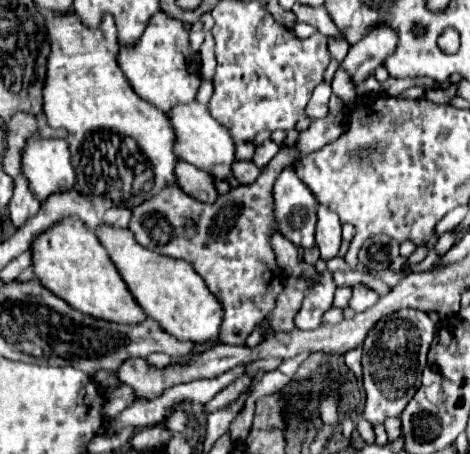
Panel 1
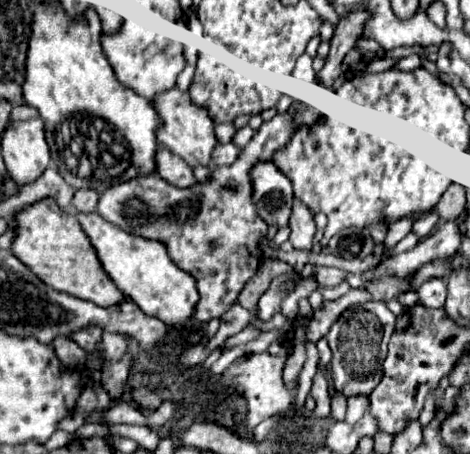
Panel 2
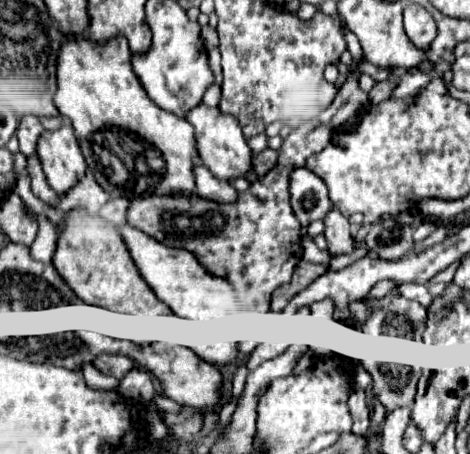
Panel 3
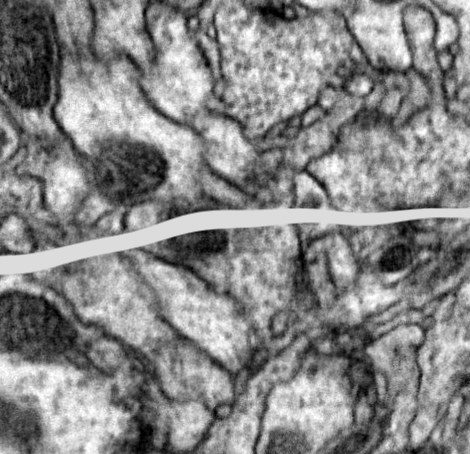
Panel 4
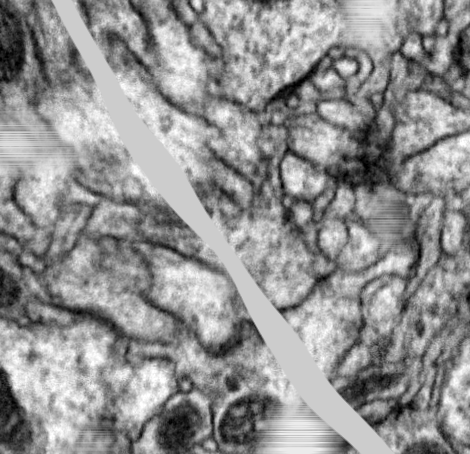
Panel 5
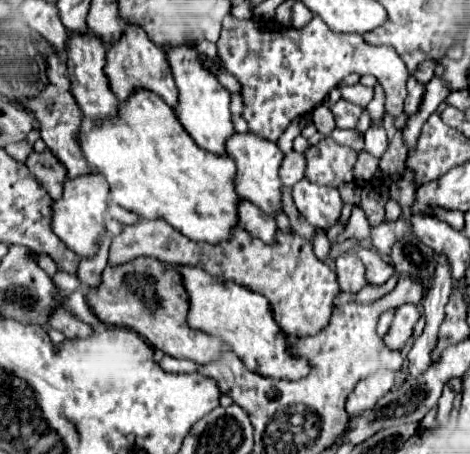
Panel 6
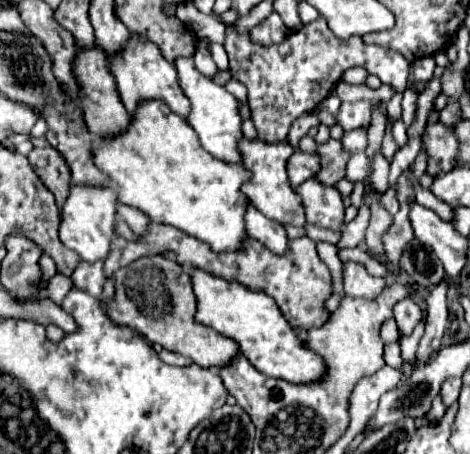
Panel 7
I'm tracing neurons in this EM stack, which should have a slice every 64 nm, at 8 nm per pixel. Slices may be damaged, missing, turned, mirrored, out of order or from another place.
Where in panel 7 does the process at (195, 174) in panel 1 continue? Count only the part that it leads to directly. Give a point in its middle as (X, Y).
(262, 229)

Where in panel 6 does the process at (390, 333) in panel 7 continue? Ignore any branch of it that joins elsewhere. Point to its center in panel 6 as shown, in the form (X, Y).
(385, 321)

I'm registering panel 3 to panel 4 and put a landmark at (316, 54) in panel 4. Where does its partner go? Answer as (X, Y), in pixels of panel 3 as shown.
(317, 50)

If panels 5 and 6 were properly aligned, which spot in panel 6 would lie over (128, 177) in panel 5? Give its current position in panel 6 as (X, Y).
(162, 193)

